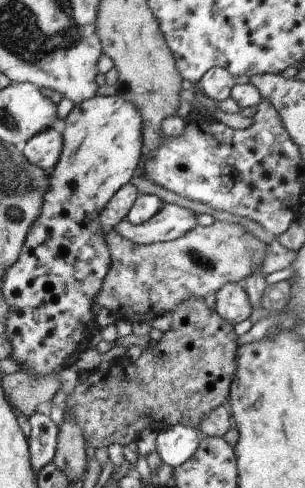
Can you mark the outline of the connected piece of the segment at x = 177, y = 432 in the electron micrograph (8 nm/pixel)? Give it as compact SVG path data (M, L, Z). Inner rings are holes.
M181 424L167 426L156 434L155 451L163 463L174 468L193 455L200 439L198 429Z

